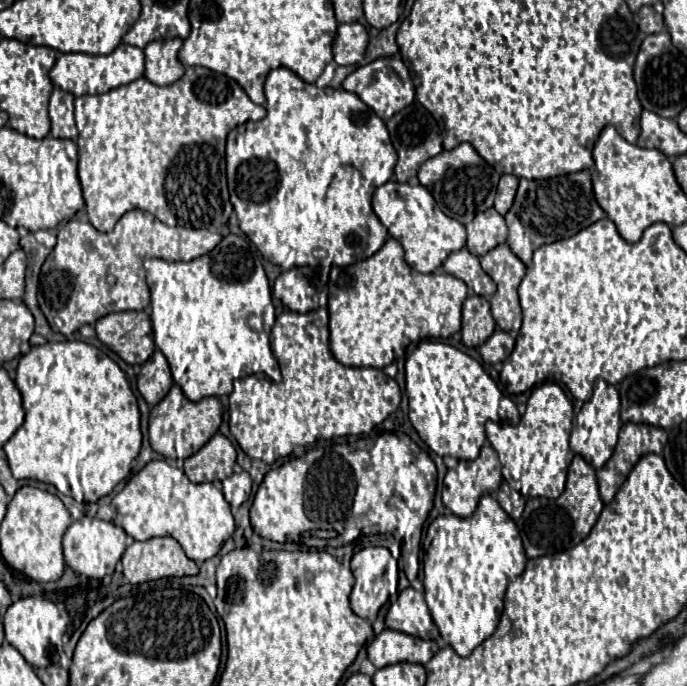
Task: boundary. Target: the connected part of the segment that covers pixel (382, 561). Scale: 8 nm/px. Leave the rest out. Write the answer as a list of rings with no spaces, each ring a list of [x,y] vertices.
[[[366,547],[352,557],[356,583],[350,593],[350,605],[362,619],[374,621],[378,609],[388,601],[388,581],[384,573],[390,557],[392,555],[386,547]]]

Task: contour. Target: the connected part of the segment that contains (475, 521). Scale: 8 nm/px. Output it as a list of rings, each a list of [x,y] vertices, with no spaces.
[[[484,495],[478,509],[466,519],[438,515],[428,525],[422,549],[426,605],[442,639],[458,655],[466,657],[496,631],[506,587],[526,567],[518,527],[492,495]]]

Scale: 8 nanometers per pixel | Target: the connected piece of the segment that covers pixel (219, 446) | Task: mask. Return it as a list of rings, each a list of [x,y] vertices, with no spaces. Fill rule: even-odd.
[[[216,433],[196,455],[184,461],[184,473],[192,483],[224,481],[232,475],[236,463],[236,449],[228,437]]]

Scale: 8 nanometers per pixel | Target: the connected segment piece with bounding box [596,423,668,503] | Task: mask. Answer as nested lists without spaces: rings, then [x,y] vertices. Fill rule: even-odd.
[[[624,423],[612,457],[596,471],[602,501],[610,503],[638,459],[648,453],[661,454],[667,440],[667,433],[662,428],[644,423]]]

